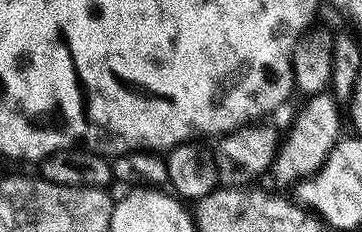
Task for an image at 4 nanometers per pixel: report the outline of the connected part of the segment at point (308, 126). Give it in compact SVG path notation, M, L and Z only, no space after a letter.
M326 91L323 93L314 93L306 101L309 102L307 102L306 105L303 106L302 109L298 111L297 118L295 118L294 121L290 123L289 134L287 134L286 137L284 134L283 140L280 142L279 148L277 150L277 158L273 160L273 167L271 170L271 177L274 177L274 179L277 180L279 184L289 185L289 187L296 186L297 182L304 179L304 177L309 177L310 175L312 175L312 173L317 173L319 171L319 167L323 167L323 163L326 161L326 159L329 158L329 156L331 155L331 151L334 149L335 146L337 146L337 142L339 138L342 136L341 117L343 121L343 115L342 112L340 115L340 113L337 111L337 108L339 108L339 102L337 98L333 96L332 92Z

